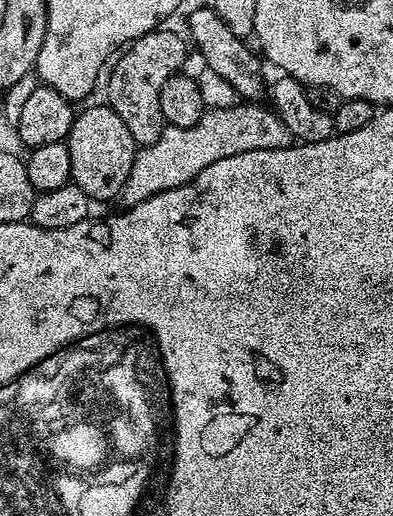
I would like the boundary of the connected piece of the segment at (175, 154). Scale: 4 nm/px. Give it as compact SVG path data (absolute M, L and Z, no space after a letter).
M247 103L209 109L204 117L190 128L166 126L156 140L156 144L143 146L135 153L132 172L128 172L126 186L120 195L121 201L126 201L125 205L131 207L135 206L137 202L148 200L153 194L168 192L168 188L180 188L184 184L188 184L200 172L204 172L204 168L208 168L208 164L216 164L216 160L220 160L224 156L236 156L240 152L271 150L293 145L294 139L278 114L273 109L263 106L257 103Z

